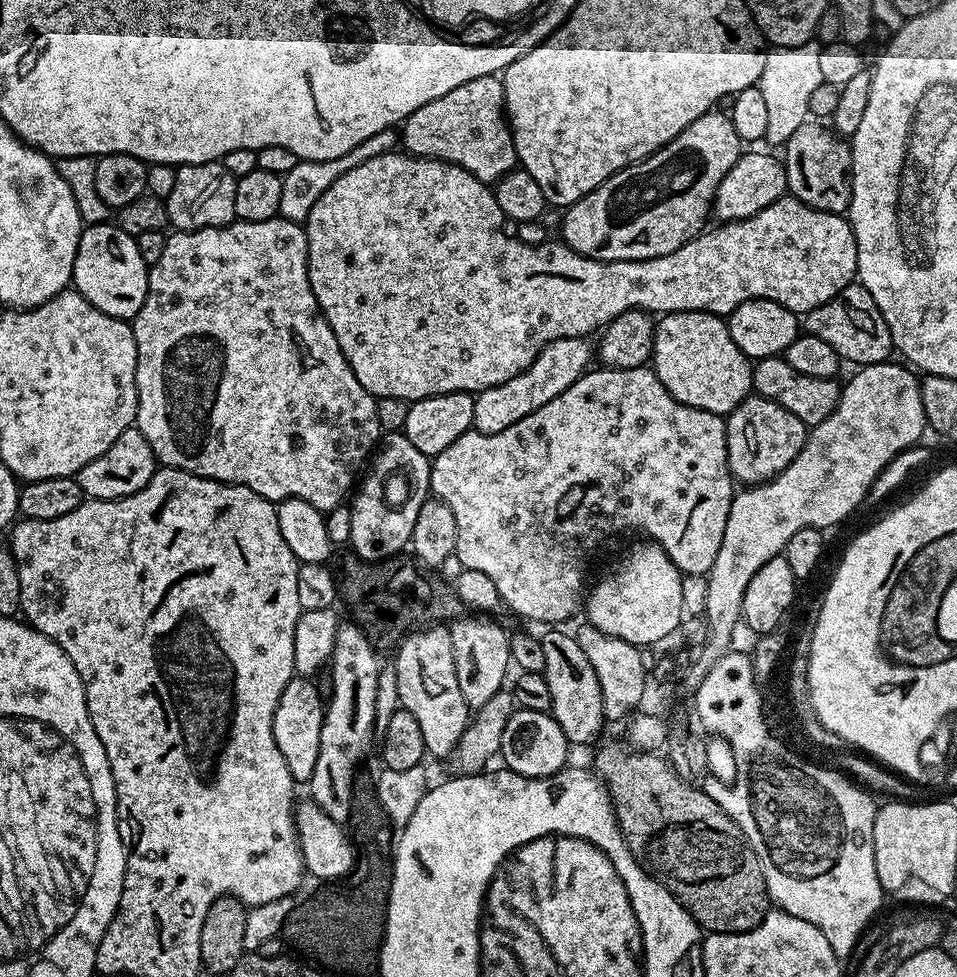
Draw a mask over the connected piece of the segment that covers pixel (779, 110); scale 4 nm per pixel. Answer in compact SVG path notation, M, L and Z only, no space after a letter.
M812 42L802 44L799 48L773 47L768 52L766 66L762 70L758 85L768 108L764 135L767 143L777 144L777 146L787 144L794 130L801 128L809 119L808 107L811 106L816 91L824 84L819 57L820 48Z

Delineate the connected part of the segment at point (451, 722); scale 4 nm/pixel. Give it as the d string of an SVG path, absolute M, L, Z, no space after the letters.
M424 626L413 630L399 641L394 661L397 668L397 686L399 707L404 708L418 722L422 730L422 739L426 742L426 753L429 757L451 757L458 746L458 738L466 730L470 719L470 709L466 698L462 698L462 689L458 687L458 670L454 670L454 646L450 646L450 634L444 626Z

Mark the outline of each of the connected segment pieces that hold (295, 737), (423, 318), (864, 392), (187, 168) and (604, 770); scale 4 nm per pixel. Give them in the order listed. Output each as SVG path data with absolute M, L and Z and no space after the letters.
M293 676L286 690L282 690L282 698L278 698L278 710L274 710L274 742L278 742L278 750L282 750L286 766L290 766L292 779L300 786L311 781L322 738L326 700L323 695L320 697L320 688L316 682L307 676Z
M403 150L383 152L358 166L354 170L346 170L318 202L314 202L314 210L310 210L306 221L308 233L308 277L314 290L314 298L318 302L321 314L326 318L330 330L334 330L334 338L338 338L338 346L350 366L354 370L354 378L362 382L362 386L370 395L377 398L402 398L415 402L422 398L430 398L438 394L454 394L455 392L471 392L490 390L492 386L502 386L502 382L510 382L547 344L562 338L591 337L591 332L599 333L618 314L639 308L649 314L667 314L669 312L713 312L716 316L726 318L742 302L747 300L769 300L786 306L797 314L806 314L834 298L857 279L856 275L856 239L852 233L852 225L838 212L823 212L804 204L797 196L785 194L780 199L770 202L758 214L745 220L730 220L717 223L717 228L709 227L695 236L690 242L678 246L670 254L662 254L662 258L646 258L645 260L595 260L574 251L569 244L549 242L547 244L524 244L511 231L504 232L506 217L496 201L495 191L483 184L474 174L462 170L462 166L451 164L445 160L435 160L425 156L409 156Z
M885 362L882 364L866 364L863 365L852 377L849 378L840 390L840 401L835 410L822 421L815 425L807 433L804 441L804 449L798 454L798 458L794 458L794 462L790 462L790 466L786 466L786 470L782 470L772 480L766 480L763 484L753 484L744 486L739 489L732 497L732 505L730 506L730 514L726 518L726 534L722 534L722 546L718 546L718 558L714 558L714 566L707 572L708 589L706 590L705 610L703 615L706 617L708 628L708 640L705 641L700 653L700 669L701 673L709 672L712 665L717 660L724 657L725 652L733 647L732 635L737 623L742 620L742 598L746 594L746 586L750 586L750 578L754 578L754 574L758 574L758 570L762 566L766 566L766 562L770 562L770 558L781 555L783 553L786 542L790 542L790 538L794 538L794 534L798 534L798 530L803 528L819 528L828 530L831 524L836 524L839 520L844 520L860 503L865 503L866 497L872 483L876 480L885 466L900 452L905 452L907 448L919 445L921 443L920 435L926 432L926 421L924 419L924 407L922 406L922 394L920 393L921 377L917 375L911 367L905 366L903 363L892 364L893 362Z
M223 162L182 164L176 168L174 190L167 198L168 222L173 229L193 232L203 228L224 228L236 220L234 190L237 177L226 170Z
M616 740L603 744L595 749L594 771L608 790L626 846L638 863L652 873L663 888L670 890L670 894L696 919L701 929L709 933L745 932L761 924L770 910L762 862L748 845L748 839L734 818L730 818L730 814L726 814L726 810L722 810L722 806L718 806L718 802L714 802L703 787L695 788L688 784L692 782L680 776L665 757L663 760L663 755L641 752Z

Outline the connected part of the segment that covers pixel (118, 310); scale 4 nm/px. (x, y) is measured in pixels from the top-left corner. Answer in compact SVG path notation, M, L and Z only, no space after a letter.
M112 222L90 224L80 233L72 284L75 291L85 296L98 310L131 322L138 310L142 310L142 302L148 293L149 267L142 254L138 254L136 237L126 234L126 230Z

